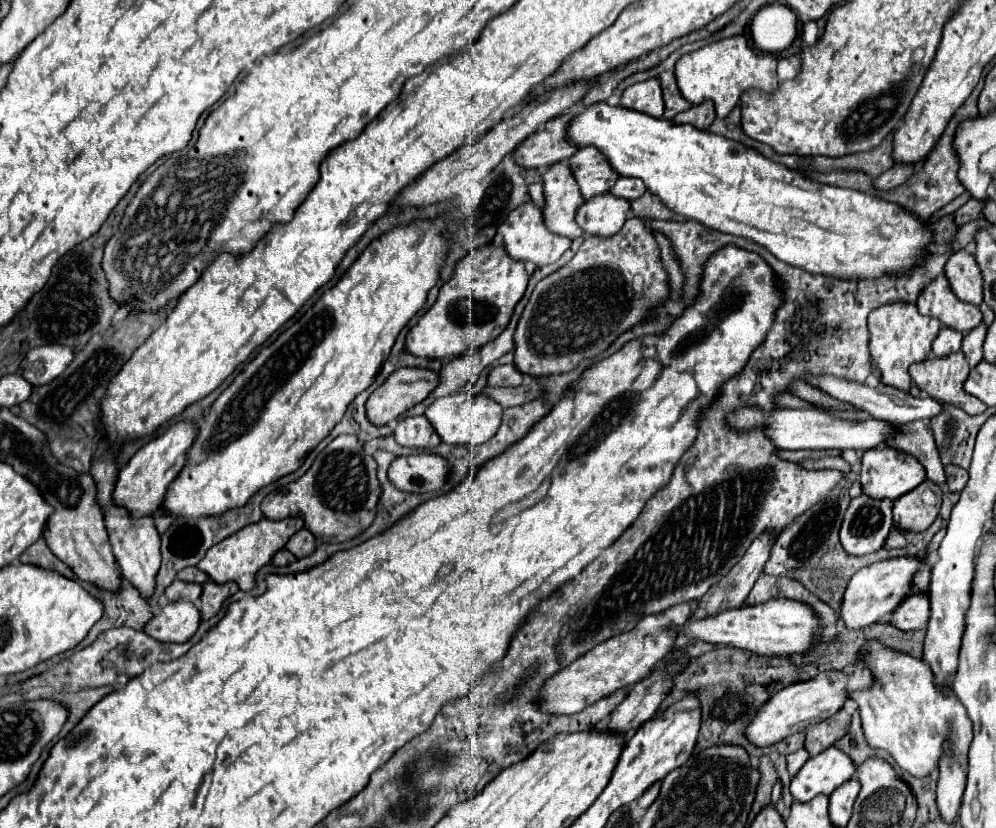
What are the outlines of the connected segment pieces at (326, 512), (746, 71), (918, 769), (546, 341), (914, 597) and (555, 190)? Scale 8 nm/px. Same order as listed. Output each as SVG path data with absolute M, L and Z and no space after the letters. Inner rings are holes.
M341 434L319 452L313 466L299 480L291 482L285 492L269 494L261 508L269 520L301 516L305 528L323 542L345 542L359 536L375 520L379 496L381 486L377 480L377 462L363 452L357 436Z
M731 36L719 42L711 42L701 50L683 54L675 64L675 76L685 100L689 100L691 104L713 100L717 116L725 118L739 104L739 96L745 88L753 86L765 92L773 92L777 88L777 72L773 60L775 56L771 54L755 54L749 48L745 36Z
M869 640L859 648L859 662L871 670L873 686L849 692L849 698L857 702L859 714L863 714L863 732L871 748L887 750L903 770L923 778L937 772L943 740L949 738L951 752L967 766L967 750L973 738L971 720L953 692L945 696L935 688L933 672L923 660Z
M631 216L615 236L609 238L587 236L571 262L567 262L563 268L549 274L535 286L519 318L517 330L513 334L515 366L519 372L527 376L551 376L571 372L573 368L579 366L581 360L589 360L603 354L615 342L617 336L641 324L647 310L661 306L663 302L667 302L667 298L669 298L669 276L659 256L659 244L653 232L645 228L645 222ZM635 276L641 276L643 282L645 296L641 300L637 300L633 292Z
M911 592L897 606L897 612L893 612L889 622L897 630L909 632L909 630L923 628L927 624L927 620L929 620L929 598L927 598L927 594L915 594L915 592Z
M557 162L549 166L541 178L547 202L543 210L547 228L571 240L583 236L581 228L575 222L575 212L585 200L577 188L571 168L565 162Z

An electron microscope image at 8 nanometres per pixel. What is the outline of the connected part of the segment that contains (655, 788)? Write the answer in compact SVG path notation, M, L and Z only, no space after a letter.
M656 782L639 798L639 806L643 809L647 809L656 800L659 792L660 782Z

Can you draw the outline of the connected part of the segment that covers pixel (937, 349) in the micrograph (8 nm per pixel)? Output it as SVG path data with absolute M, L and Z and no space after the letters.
M941 328L937 338L933 340L931 350L935 356L947 356L947 354L961 350L961 340L963 340L961 332L957 332L953 328Z

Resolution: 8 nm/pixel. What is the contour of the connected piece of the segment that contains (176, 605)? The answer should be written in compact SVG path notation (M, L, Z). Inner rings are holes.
M171 602L145 626L147 634L159 642L187 642L199 628L201 612L193 602Z

